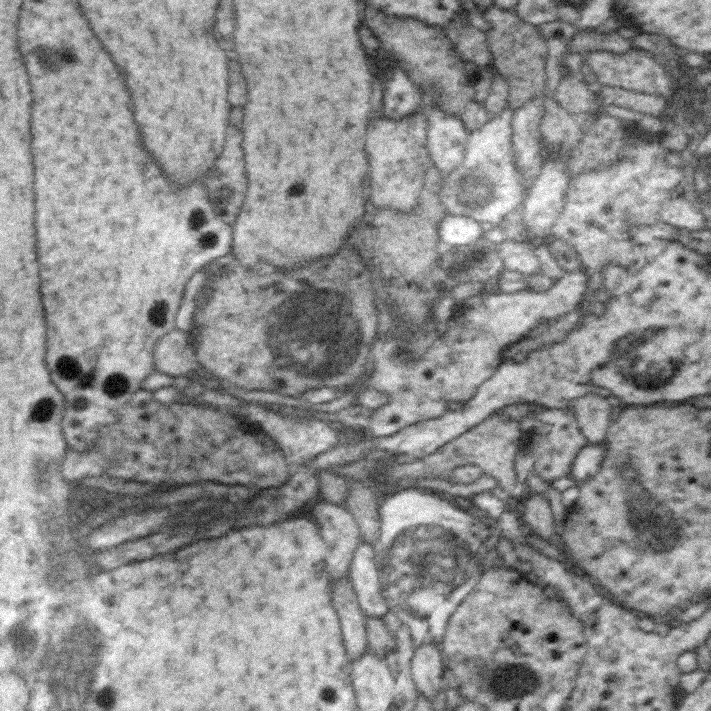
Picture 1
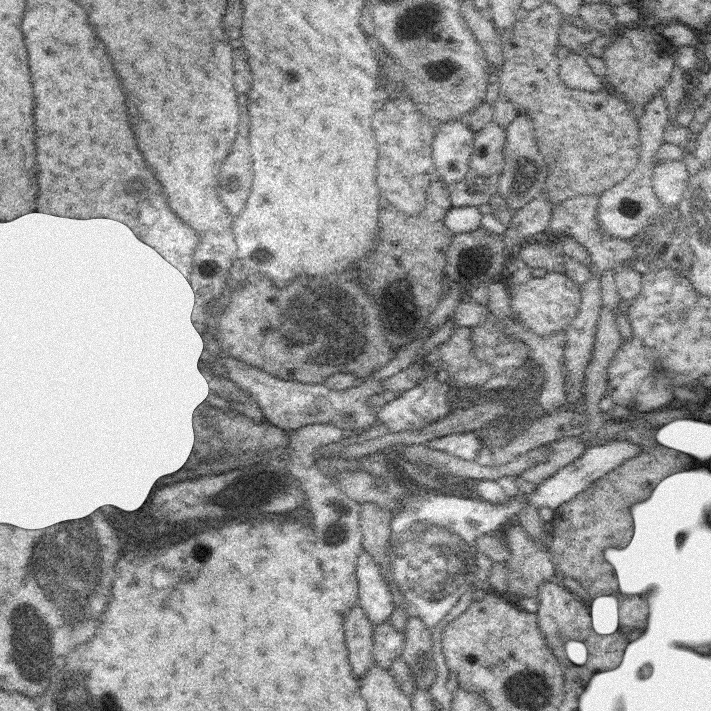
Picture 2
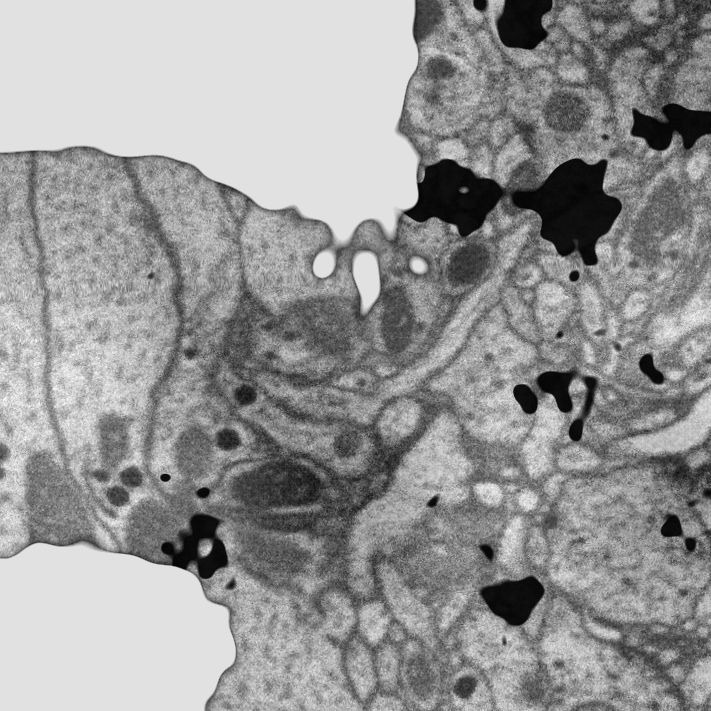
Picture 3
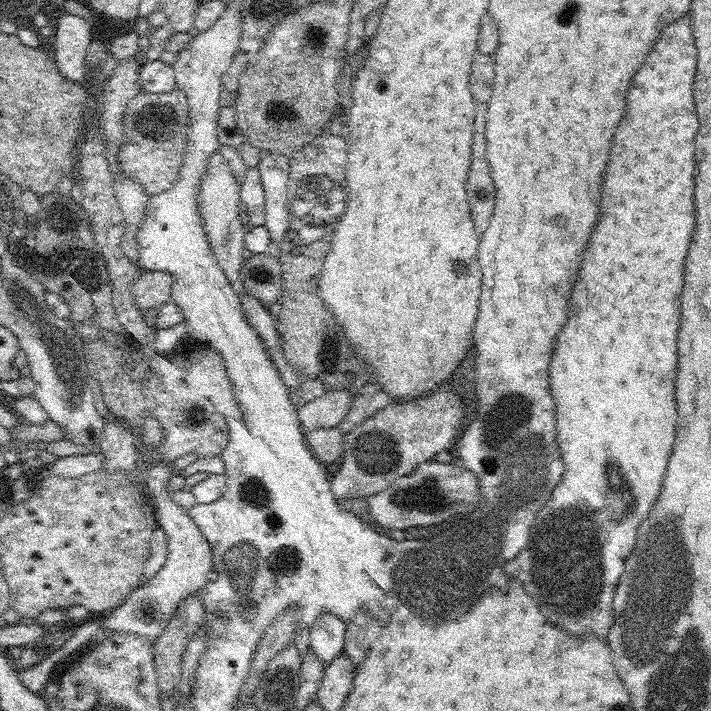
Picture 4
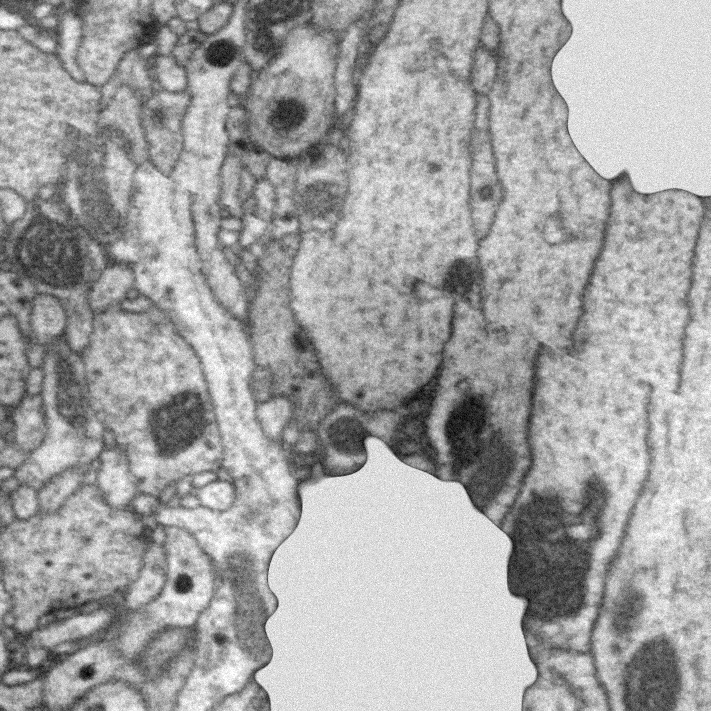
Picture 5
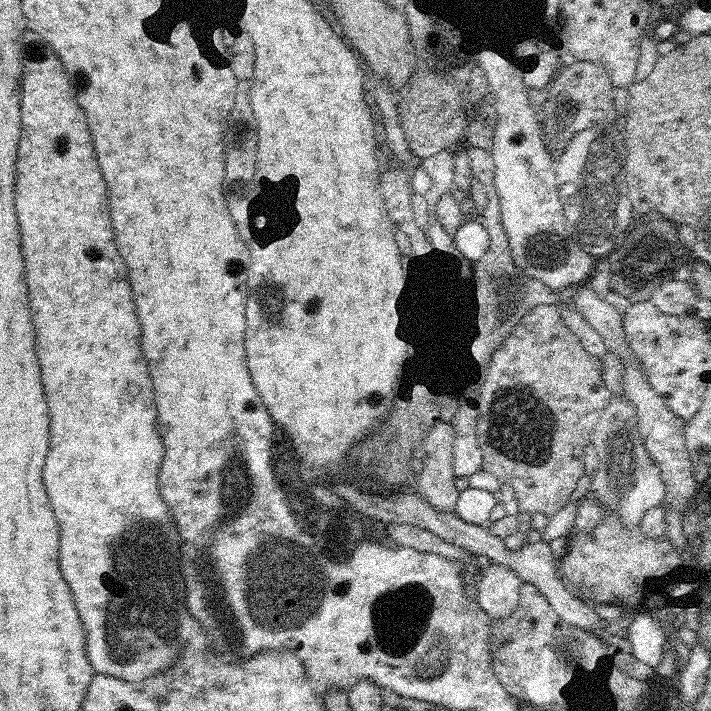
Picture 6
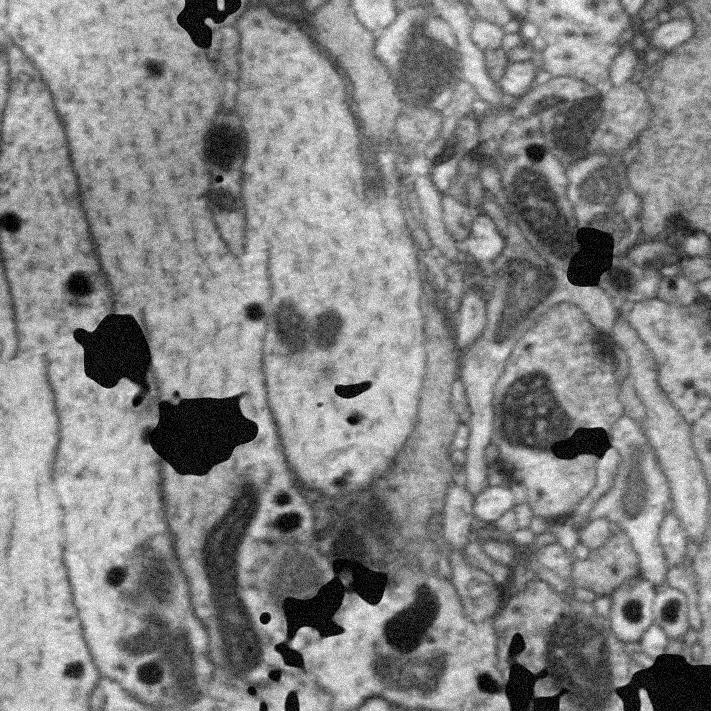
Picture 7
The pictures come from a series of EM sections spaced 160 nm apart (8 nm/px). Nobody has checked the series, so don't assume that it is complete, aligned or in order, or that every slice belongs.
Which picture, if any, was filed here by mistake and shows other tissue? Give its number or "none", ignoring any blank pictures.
none

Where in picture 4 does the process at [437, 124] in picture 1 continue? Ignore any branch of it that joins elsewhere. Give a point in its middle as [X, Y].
[273, 169]

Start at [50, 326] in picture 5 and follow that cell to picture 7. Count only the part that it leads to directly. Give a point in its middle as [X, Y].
[694, 349]

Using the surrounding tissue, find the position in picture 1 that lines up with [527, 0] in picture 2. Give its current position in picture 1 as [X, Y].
[521, 13]

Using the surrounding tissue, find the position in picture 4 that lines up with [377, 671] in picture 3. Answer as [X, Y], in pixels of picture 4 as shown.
[321, 661]

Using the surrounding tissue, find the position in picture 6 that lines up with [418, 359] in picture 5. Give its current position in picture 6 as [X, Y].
[278, 365]

